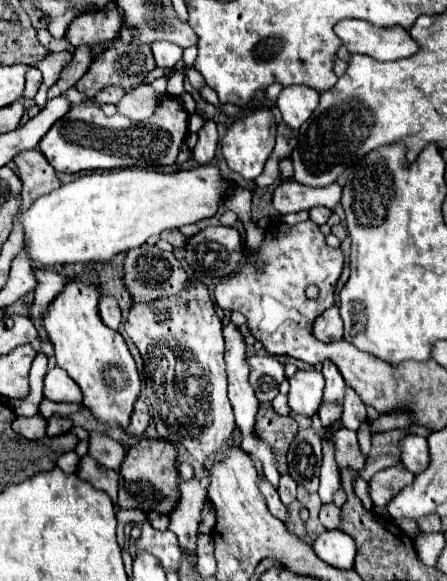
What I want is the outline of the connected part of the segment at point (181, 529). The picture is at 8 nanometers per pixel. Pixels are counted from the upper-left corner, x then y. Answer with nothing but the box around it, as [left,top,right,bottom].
[169,427,241,553]

